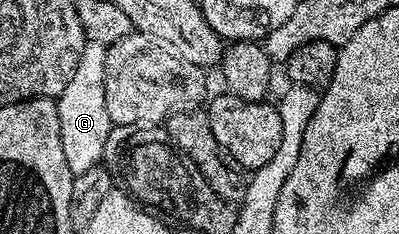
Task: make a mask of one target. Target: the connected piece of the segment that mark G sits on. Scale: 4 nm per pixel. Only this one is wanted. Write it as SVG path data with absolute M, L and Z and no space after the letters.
M85 41L83 54L66 89L57 99L59 106L62 150L66 164L74 176L85 173L101 163L105 142L112 127L106 111L105 68L107 45Z

